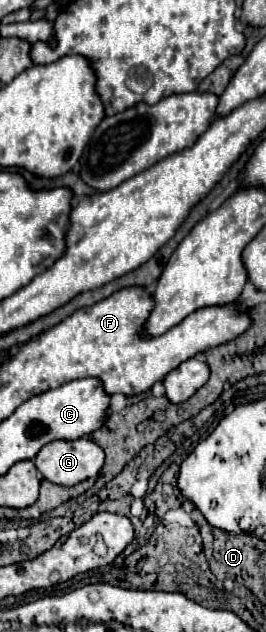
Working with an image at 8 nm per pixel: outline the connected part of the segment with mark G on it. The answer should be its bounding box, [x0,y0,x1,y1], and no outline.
[35,437,103,487]

